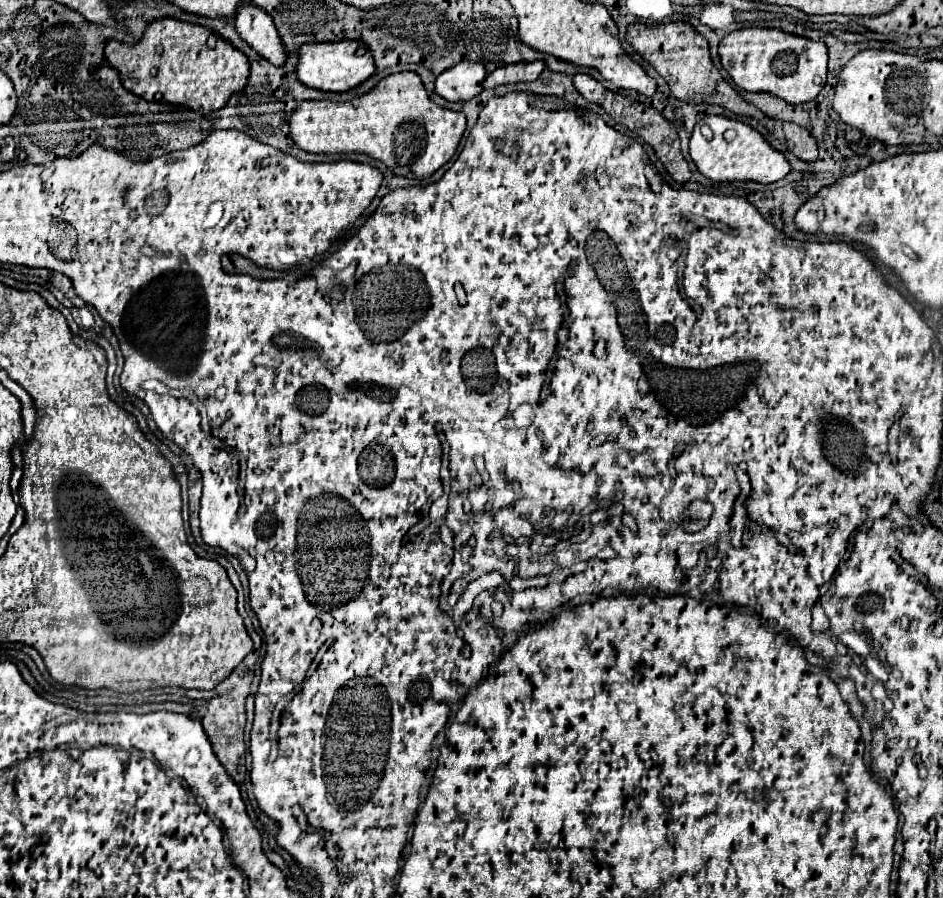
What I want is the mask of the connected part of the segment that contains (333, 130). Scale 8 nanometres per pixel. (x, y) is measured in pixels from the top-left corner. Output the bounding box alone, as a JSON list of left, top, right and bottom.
[291,73,465,179]

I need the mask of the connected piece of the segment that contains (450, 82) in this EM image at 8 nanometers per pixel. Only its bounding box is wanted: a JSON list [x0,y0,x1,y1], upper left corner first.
[435,61,487,101]

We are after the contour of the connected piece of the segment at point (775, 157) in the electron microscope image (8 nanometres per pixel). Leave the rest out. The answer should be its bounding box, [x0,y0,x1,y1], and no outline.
[689,115,789,183]

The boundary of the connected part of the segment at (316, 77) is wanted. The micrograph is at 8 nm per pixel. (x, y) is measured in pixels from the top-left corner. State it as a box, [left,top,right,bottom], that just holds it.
[297,41,377,93]

